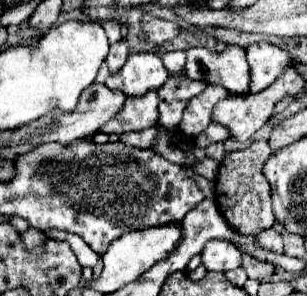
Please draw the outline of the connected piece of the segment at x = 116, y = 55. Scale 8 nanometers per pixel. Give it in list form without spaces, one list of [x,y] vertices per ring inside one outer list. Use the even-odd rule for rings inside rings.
[[[124,40],[112,44],[112,46],[110,46],[110,54],[108,54],[108,58],[106,58],[106,62],[108,62],[108,66],[110,66],[110,72],[112,72],[112,74],[118,72],[118,70],[124,66],[126,58],[128,58],[128,44],[126,44]]]

